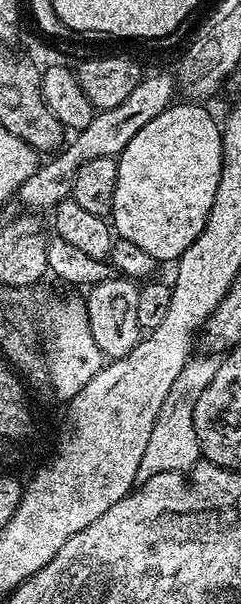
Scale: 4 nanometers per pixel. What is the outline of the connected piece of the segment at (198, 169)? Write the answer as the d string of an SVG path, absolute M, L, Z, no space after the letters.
M184 101L188 103L173 102L172 106L166 108L162 113L158 113L158 117L154 117L154 121L149 121L147 125L142 125L142 129L138 129L138 133L134 133L130 145L126 145L124 152L116 159L118 165L118 181L114 185L114 205L110 216L111 226L114 228L115 234L126 241L134 241L134 245L139 245L141 249L146 249L146 253L150 253L150 257L154 257L157 261L164 259L179 260L180 254L192 244L198 237L198 233L202 233L202 229L206 225L206 217L210 213L210 205L214 205L214 192L218 189L218 177L222 169L222 137L220 136L221 124L215 119L210 112L204 107L199 107L199 102Z

